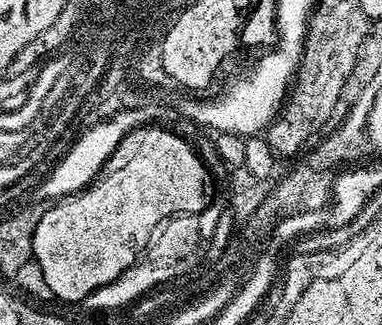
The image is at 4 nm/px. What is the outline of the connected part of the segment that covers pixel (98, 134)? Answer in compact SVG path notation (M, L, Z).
M142 102L133 108L122 109L118 113L116 120L111 120L108 124L104 124L101 128L95 128L94 131L90 132L86 139L82 140L77 148L74 148L73 155L66 159L61 168L58 168L58 172L53 172L54 179L46 176L41 181L42 185L37 186L36 193L44 195L51 202L54 202L59 198L65 198L74 195L76 192L81 192L101 172L103 166L106 165L106 159L114 153L118 148L118 143L128 133L133 132L136 128L166 126L168 125L169 116L170 111L165 102L159 102L159 104L143 104Z

